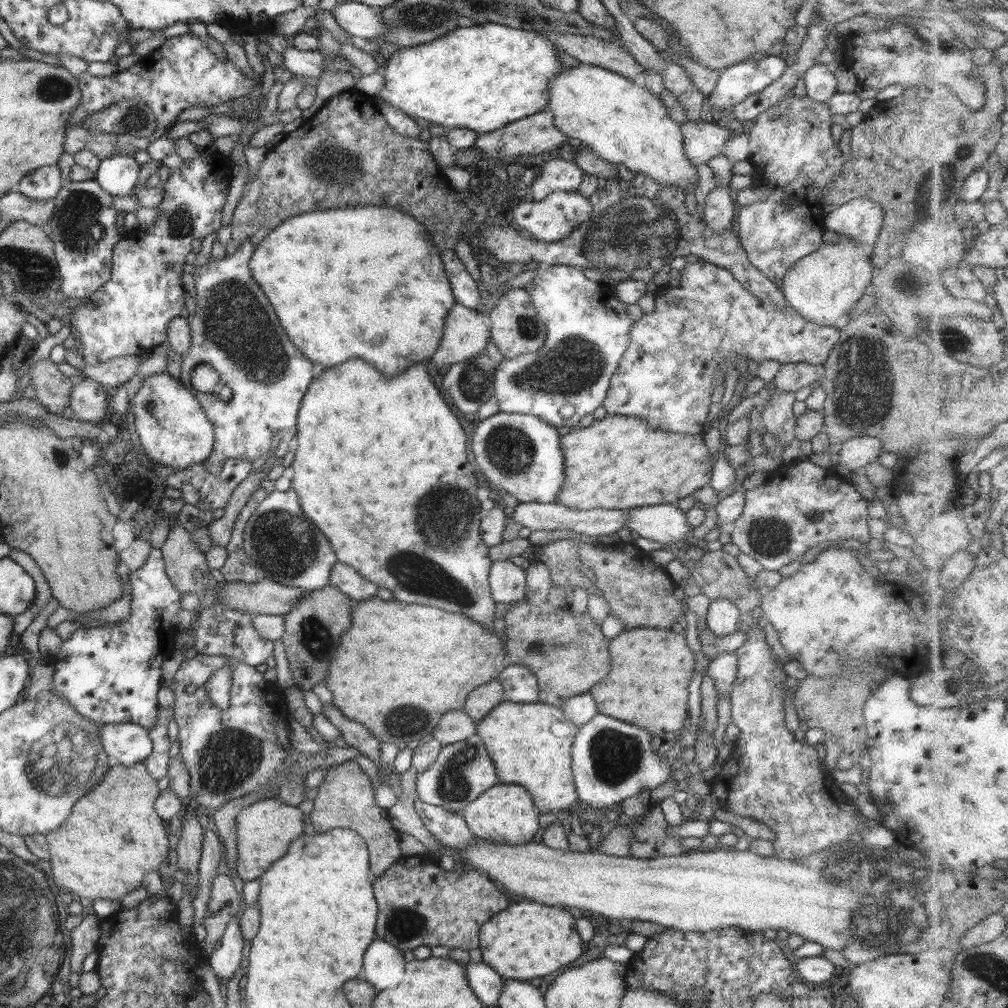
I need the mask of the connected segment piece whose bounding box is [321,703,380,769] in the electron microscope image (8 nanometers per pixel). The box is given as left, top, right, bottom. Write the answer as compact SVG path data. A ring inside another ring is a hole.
M332 703L323 704L321 712L324 717L337 728L340 736L347 745L355 748L355 750L365 756L365 758L369 758L371 762L375 763L377 769L380 768L380 742L373 737L364 726L343 716Z

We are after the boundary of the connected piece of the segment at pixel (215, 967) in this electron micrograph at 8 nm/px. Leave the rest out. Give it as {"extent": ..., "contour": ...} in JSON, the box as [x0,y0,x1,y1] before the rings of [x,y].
{"extent":[206,914,242,982],"contour":[[[235,914],[227,922],[221,938],[219,947],[206,956],[216,978],[221,982],[227,982],[233,972],[239,968],[241,962],[242,936],[239,926],[239,914]]]}

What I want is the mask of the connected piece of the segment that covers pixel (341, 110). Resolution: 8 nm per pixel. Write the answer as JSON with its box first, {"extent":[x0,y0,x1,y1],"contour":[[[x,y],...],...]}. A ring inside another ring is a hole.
{"extent":[228,90,475,250],"contour":[[[350,90],[337,92],[334,96],[327,98],[312,116],[303,120],[297,130],[284,135],[278,143],[273,144],[272,149],[266,151],[265,157],[263,158],[261,165],[257,168],[255,177],[253,177],[253,181],[249,181],[249,176],[247,176],[247,180],[244,182],[241,199],[239,199],[239,202],[234,208],[230,226],[228,228],[230,233],[229,241],[233,242],[233,245],[238,247],[245,239],[250,237],[253,232],[259,230],[259,228],[268,228],[268,230],[271,230],[278,224],[281,224],[283,220],[291,218],[291,216],[297,216],[297,214],[303,214],[303,212],[313,212],[313,210],[347,208],[347,206],[357,206],[357,204],[359,204],[359,206],[363,206],[363,204],[371,204],[371,206],[389,206],[389,208],[397,208],[397,210],[401,210],[401,212],[411,215],[417,222],[427,228],[427,232],[431,234],[433,242],[435,242],[437,248],[441,248],[441,250],[454,250],[458,239],[464,240],[464,238],[475,238],[471,236],[470,232],[473,223],[472,205],[466,204],[455,196],[454,189],[450,186],[442,171],[438,170],[438,166],[429,154],[428,144],[418,138],[405,137],[395,133],[395,131],[393,131],[393,129],[385,122],[383,116],[378,112],[378,109],[374,106],[371,98]],[[461,226],[464,227],[464,230],[460,233],[459,228]]]}

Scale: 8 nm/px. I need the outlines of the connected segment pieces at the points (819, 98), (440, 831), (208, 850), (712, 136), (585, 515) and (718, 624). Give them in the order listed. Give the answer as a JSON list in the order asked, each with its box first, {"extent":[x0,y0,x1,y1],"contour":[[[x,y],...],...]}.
[{"extent":[802,63,836,104],"contour":[[[815,63],[802,75],[806,96],[810,100],[827,104],[829,98],[836,92],[836,80],[832,67]]]},{"extent":[413,802,474,848],"contour":[[[418,802],[413,804],[415,813],[420,816],[425,829],[442,845],[449,848],[465,848],[474,837],[466,828],[460,812],[450,812],[440,807]]]},{"extent":[192,830,221,924],"contour":[[[211,830],[202,833],[202,846],[199,862],[197,862],[197,888],[192,900],[194,916],[192,922],[202,924],[203,915],[206,914],[209,895],[211,894],[211,883],[217,875],[217,865],[221,858],[221,844],[218,837]]]},{"extent":[679,122,730,166],"contour":[[[679,122],[683,155],[693,166],[721,155],[725,142],[730,138],[729,129],[721,128],[716,122]]]},{"extent":[511,502,629,537],"contour":[[[526,502],[517,503],[511,515],[515,523],[529,530],[567,530],[575,533],[589,535],[591,537],[609,536],[617,532],[621,526],[629,522],[629,509],[604,509],[592,508],[589,510],[573,509],[557,502],[538,503]]]},{"extent":[706,598,739,636],"contour":[[[725,598],[711,600],[706,614],[707,629],[715,636],[734,633],[739,627],[739,614],[731,600]]]}]

